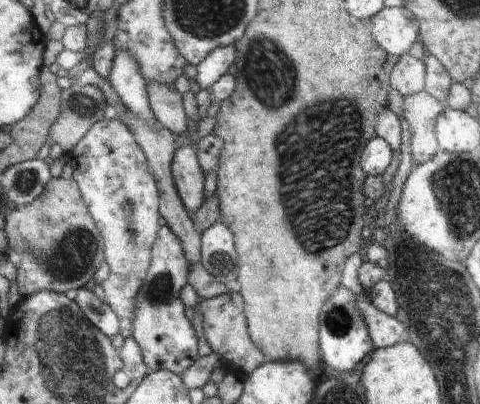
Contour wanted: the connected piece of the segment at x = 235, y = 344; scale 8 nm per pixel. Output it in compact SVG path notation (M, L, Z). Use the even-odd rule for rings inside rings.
M226 292L217 298L200 300L203 335L210 347L221 357L222 368L244 381L260 364L267 361L264 352L252 341L244 313L241 292Z

